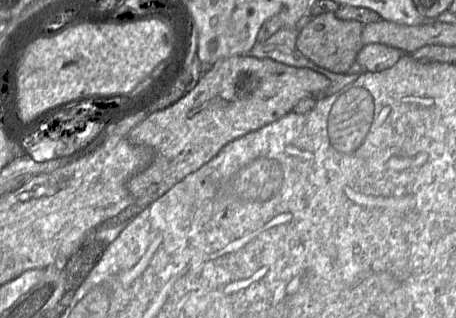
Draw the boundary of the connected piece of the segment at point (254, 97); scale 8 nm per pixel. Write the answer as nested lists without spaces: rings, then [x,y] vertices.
[[[250,55],[232,56],[218,60],[210,70],[205,71],[197,85],[166,109],[153,112],[127,135],[132,144],[151,148],[154,157],[143,171],[133,175],[127,182],[132,203],[118,215],[106,220],[105,224],[121,224],[133,219],[144,208],[165,194],[176,183],[190,173],[197,171],[214,158],[231,141],[275,122],[293,111],[303,98],[315,98],[323,94],[331,84],[324,75],[309,68],[288,66],[270,58],[256,58]]]

